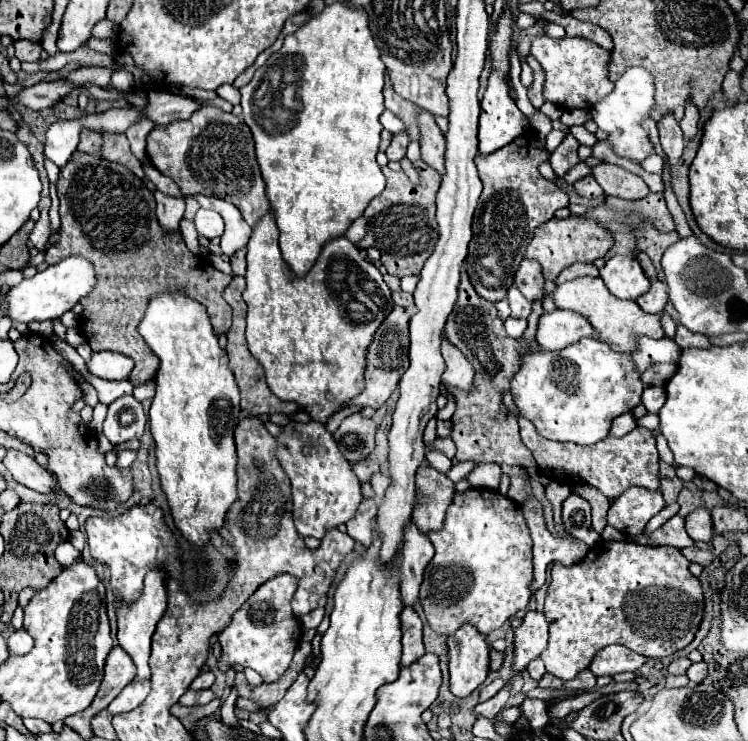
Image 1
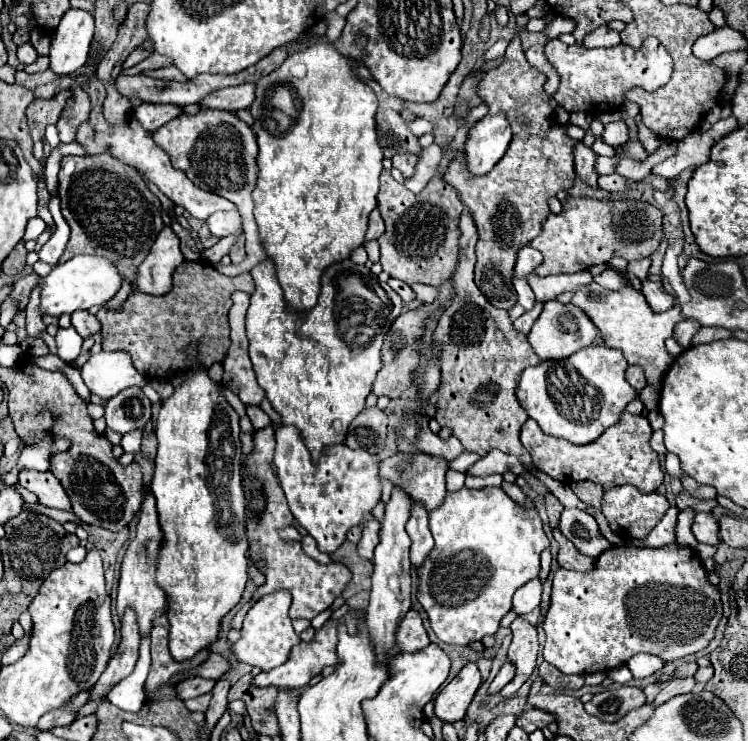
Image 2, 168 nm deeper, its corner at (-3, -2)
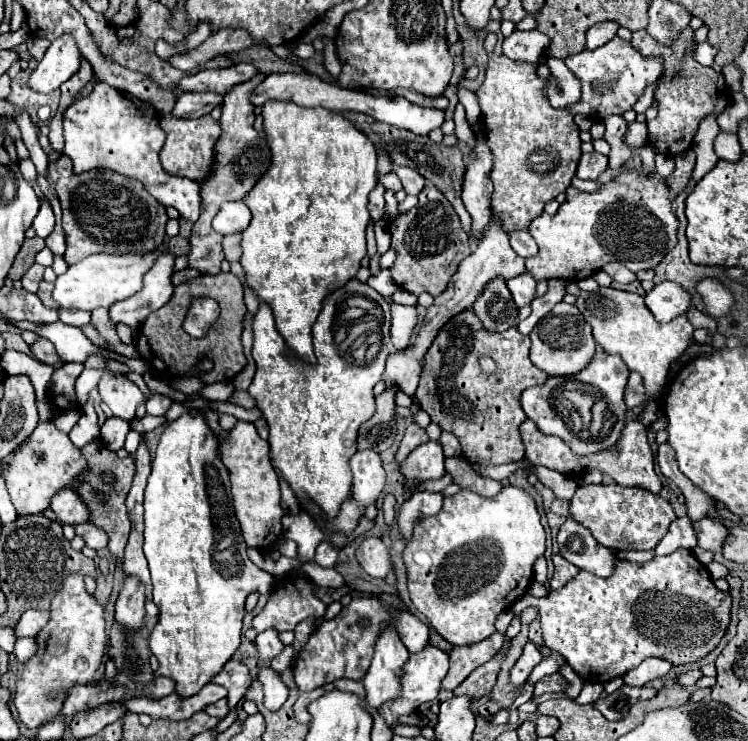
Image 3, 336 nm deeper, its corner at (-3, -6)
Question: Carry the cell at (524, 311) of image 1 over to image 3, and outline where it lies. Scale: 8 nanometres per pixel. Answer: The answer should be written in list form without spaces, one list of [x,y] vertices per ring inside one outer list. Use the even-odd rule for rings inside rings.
[[[525,273],[521,277],[515,277],[515,279],[509,279],[507,287],[509,287],[517,307],[525,307],[535,299],[535,281],[529,273]]]

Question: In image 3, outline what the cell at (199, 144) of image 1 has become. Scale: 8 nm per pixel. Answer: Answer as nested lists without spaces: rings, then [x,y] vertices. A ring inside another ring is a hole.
[[[173,115],[161,117],[161,129],[165,131],[167,139],[161,149],[161,165],[167,173],[189,177],[193,181],[205,181],[211,173],[211,167],[215,163],[215,145],[221,139],[221,125],[211,115],[199,117],[199,119],[177,119]]]

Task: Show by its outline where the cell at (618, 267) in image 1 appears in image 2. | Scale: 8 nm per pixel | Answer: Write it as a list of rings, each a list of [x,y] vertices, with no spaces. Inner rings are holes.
[[[607,267],[607,269],[605,269],[601,275],[597,275],[593,281],[599,283],[601,287],[605,287],[605,289],[613,289],[613,291],[625,287],[625,277],[623,277],[619,271],[611,269],[611,267]]]

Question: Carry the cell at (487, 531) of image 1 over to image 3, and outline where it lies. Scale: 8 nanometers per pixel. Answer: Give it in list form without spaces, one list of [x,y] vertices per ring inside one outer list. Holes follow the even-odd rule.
[[[513,485],[503,487],[495,497],[459,491],[445,499],[443,509],[435,517],[417,521],[415,537],[403,551],[411,601],[451,645],[479,643],[495,633],[497,615],[507,611],[523,593],[527,593],[533,581],[533,565],[545,555],[545,549],[545,529],[539,521],[535,501],[527,491]]]

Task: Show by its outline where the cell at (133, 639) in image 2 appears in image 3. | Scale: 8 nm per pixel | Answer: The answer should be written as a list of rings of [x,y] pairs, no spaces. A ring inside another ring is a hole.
[[[125,581],[119,599],[115,603],[115,621],[125,631],[137,631],[143,627],[145,617],[145,589],[141,589],[141,581]]]

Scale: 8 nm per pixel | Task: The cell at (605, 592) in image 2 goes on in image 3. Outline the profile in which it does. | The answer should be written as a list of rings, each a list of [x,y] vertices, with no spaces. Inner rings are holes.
[[[677,549],[665,557],[655,555],[647,563],[617,559],[611,577],[597,577],[589,571],[579,571],[561,589],[551,589],[547,597],[537,598],[525,593],[511,610],[519,616],[532,605],[539,609],[545,645],[551,651],[557,651],[581,679],[607,683],[631,671],[649,657],[661,657],[673,665],[685,665],[703,659],[717,647],[727,631],[731,597],[713,585],[707,567],[701,565],[689,549]]]

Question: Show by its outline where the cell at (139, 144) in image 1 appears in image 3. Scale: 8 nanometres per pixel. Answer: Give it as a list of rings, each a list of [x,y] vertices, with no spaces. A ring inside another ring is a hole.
[[[185,93],[185,97],[179,97],[175,101],[175,107],[171,111],[173,117],[179,117],[179,119],[199,119],[207,113],[211,113],[211,109],[215,105],[223,103],[223,97],[213,97],[213,93]]]

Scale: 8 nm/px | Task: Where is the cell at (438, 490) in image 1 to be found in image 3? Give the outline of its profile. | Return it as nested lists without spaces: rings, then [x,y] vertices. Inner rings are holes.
[[[429,441],[425,445],[419,445],[399,465],[399,471],[405,477],[405,481],[441,479],[445,475],[445,455],[439,441]]]

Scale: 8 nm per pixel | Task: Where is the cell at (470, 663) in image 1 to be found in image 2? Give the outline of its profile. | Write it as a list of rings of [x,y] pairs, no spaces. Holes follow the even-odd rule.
[[[467,663],[461,673],[437,695],[435,699],[435,715],[443,723],[463,721],[467,707],[481,685],[481,675],[475,663]]]

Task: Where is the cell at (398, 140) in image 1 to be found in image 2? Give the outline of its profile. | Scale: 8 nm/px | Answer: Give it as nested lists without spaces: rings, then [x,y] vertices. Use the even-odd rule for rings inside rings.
[[[407,153],[407,155],[397,155],[397,157],[393,157],[393,167],[399,169],[405,179],[411,179],[411,177],[415,175],[417,159],[419,159],[419,157],[417,157],[417,155],[411,155],[411,153]]]

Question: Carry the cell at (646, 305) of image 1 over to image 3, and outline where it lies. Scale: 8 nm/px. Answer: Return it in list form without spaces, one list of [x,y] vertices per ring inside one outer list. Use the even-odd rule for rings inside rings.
[[[663,281],[645,295],[645,305],[657,321],[665,323],[687,311],[687,307],[691,305],[691,295],[681,285]]]

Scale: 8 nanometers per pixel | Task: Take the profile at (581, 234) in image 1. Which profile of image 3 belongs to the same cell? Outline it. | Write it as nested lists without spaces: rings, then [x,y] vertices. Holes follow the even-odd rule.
[[[625,171],[595,193],[583,193],[575,187],[569,187],[565,193],[567,199],[559,205],[555,215],[549,217],[543,213],[529,225],[529,233],[537,241],[539,253],[537,257],[529,257],[525,265],[535,281],[581,281],[611,261],[623,261],[633,273],[653,269],[677,243],[679,221],[671,211],[669,189],[661,179]]]

